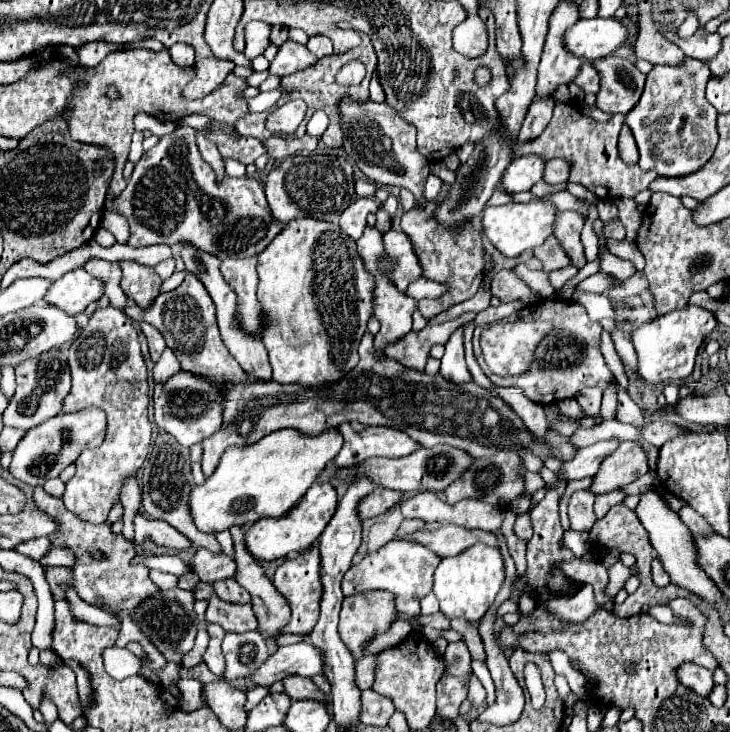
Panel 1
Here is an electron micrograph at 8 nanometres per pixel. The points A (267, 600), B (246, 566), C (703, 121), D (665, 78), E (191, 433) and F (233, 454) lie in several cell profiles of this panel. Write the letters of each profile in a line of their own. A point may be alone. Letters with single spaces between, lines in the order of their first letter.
A B
C D
E
F

